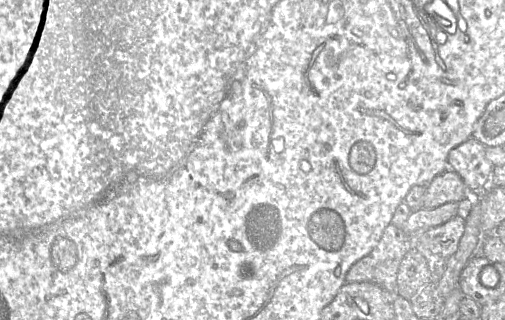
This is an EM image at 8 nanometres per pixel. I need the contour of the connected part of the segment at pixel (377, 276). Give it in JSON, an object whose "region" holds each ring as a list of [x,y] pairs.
{"region":[[[390,223],[376,247],[350,267],[345,281],[371,282],[397,295],[399,265],[409,249],[409,236]]]}

